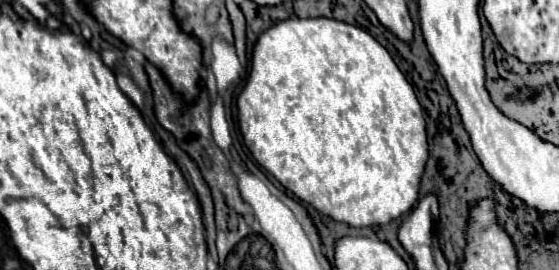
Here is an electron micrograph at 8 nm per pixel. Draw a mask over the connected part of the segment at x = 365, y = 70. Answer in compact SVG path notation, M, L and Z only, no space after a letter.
M316 17L316 19L286 19L278 25L270 27L260 35L254 55L252 55L252 71L238 97L238 121L244 143L248 145L254 159L274 175L288 191L292 191L298 199L314 205L320 213L332 217L334 221L348 223L352 227L372 227L372 225L388 225L392 219L408 213L418 201L420 179L428 161L428 137L426 137L426 121L422 107L416 99L412 85L406 81L404 73L398 69L390 53L364 29L356 25L348 25L344 21Z

